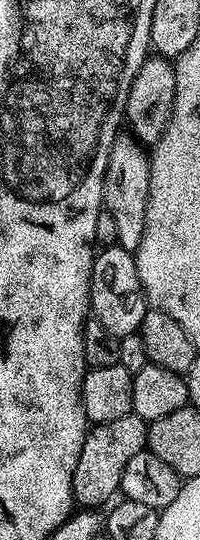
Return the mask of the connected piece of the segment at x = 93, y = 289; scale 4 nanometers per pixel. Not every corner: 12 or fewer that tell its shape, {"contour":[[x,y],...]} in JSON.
{"contour":[[134,252],[93,256],[92,318],[136,335],[147,310]]}

